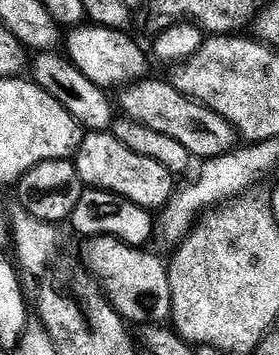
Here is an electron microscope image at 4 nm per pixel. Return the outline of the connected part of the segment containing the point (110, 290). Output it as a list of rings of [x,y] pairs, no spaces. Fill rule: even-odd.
[[[90,238],[83,243],[84,262],[100,281],[103,291],[116,313],[125,323],[164,324],[172,317],[172,289],[168,266],[156,254],[147,254],[144,248],[128,246],[116,238]]]

